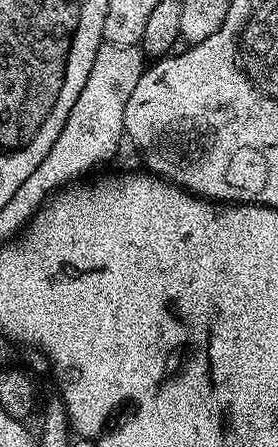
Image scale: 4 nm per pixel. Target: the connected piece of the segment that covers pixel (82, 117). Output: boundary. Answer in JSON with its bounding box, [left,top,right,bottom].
[46,42,144,182]

